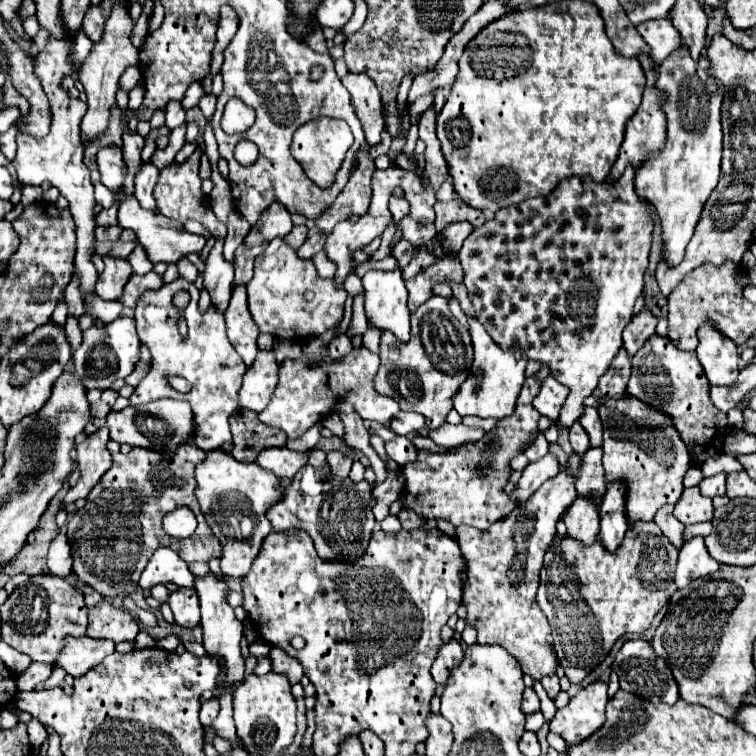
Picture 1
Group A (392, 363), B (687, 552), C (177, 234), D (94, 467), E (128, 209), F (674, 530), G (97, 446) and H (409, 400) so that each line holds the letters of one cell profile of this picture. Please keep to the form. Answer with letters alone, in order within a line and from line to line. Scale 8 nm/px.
A H
B
C E
D G
F

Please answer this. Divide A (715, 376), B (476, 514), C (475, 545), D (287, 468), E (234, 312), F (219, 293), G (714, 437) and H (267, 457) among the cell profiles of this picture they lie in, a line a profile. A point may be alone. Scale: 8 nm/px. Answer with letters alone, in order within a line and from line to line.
A
B
C
D H
E
F
G

